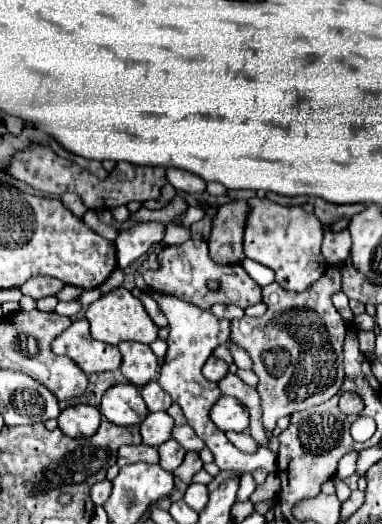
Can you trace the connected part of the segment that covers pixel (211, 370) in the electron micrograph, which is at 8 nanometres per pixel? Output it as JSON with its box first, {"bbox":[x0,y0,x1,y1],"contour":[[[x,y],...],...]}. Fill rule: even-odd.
{"bbox":[202,356,228,382],"contour":[[[210,356],[202,368],[202,374],[212,382],[220,382],[228,374],[228,364],[216,356]]]}

